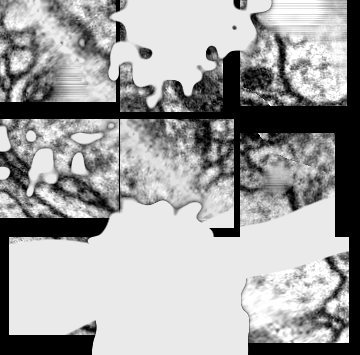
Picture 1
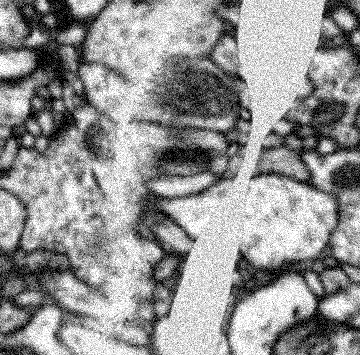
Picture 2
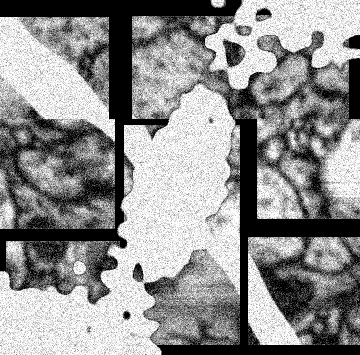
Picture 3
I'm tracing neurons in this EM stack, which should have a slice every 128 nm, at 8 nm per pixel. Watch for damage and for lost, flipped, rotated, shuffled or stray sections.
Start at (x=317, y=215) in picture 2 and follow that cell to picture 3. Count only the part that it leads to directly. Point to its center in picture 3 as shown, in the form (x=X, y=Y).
(x=230, y=231)

